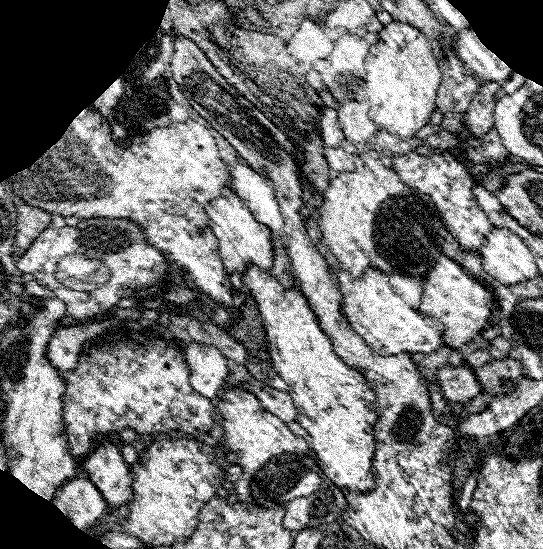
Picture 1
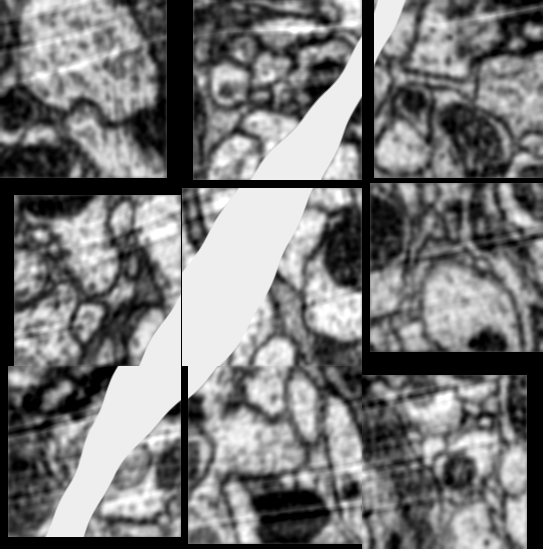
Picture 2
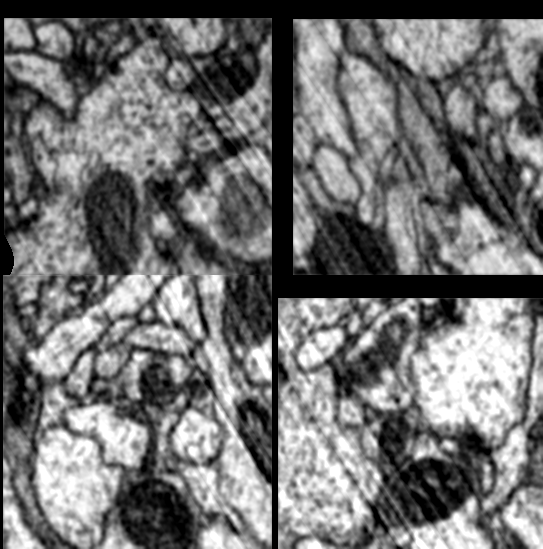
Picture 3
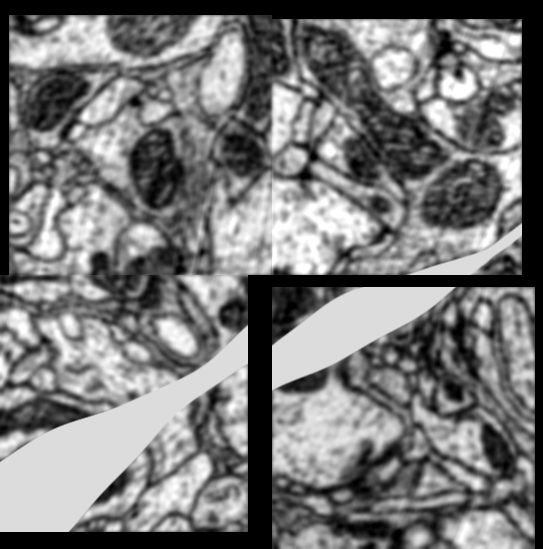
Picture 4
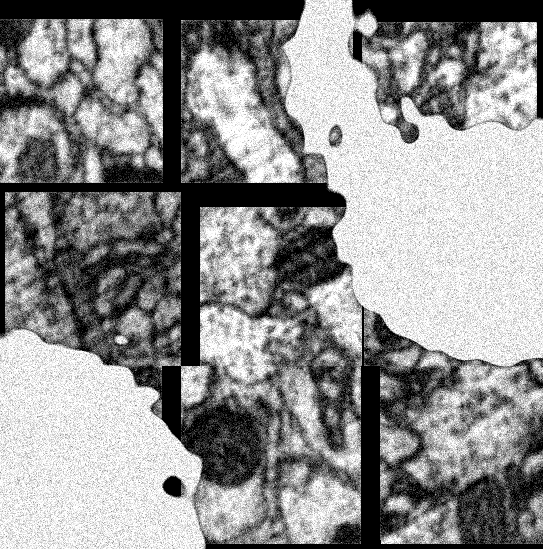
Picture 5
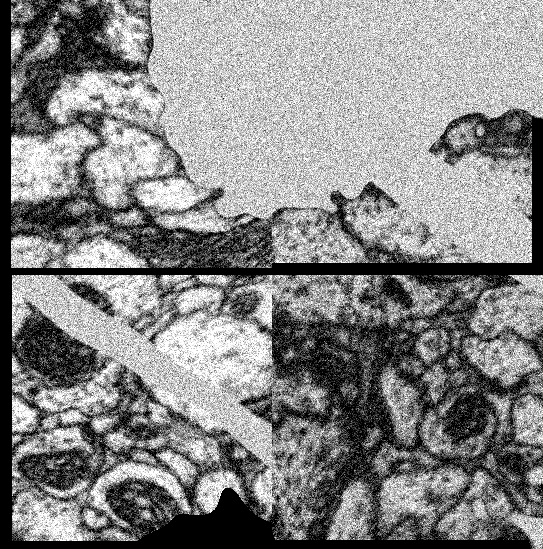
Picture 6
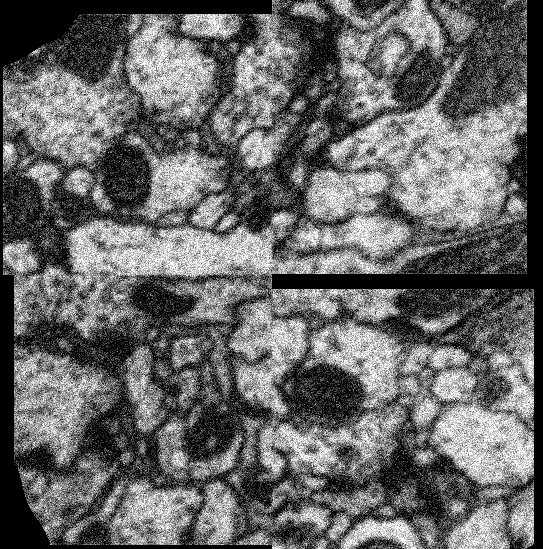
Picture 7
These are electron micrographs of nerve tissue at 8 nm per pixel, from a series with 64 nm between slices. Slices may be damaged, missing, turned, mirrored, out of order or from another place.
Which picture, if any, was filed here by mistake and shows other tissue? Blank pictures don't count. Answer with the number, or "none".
4

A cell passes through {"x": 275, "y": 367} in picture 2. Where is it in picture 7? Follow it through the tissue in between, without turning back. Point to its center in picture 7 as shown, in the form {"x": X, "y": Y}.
{"x": 329, "y": 193}

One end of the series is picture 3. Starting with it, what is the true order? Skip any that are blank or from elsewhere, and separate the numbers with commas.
3, 5, 2, 6, 1, 7

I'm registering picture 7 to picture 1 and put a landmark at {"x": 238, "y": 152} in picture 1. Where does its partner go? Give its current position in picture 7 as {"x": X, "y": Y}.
{"x": 442, "y": 240}

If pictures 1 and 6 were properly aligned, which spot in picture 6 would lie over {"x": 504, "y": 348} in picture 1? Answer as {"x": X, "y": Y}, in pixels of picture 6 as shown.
{"x": 458, "y": 383}

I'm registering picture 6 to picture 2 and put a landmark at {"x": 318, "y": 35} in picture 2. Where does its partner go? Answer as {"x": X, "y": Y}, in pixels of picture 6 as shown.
{"x": 420, "y": 440}

